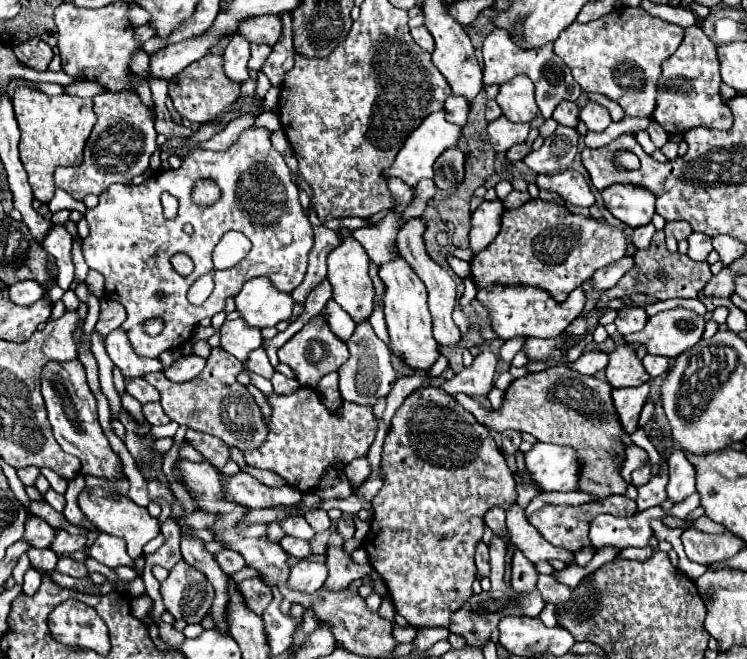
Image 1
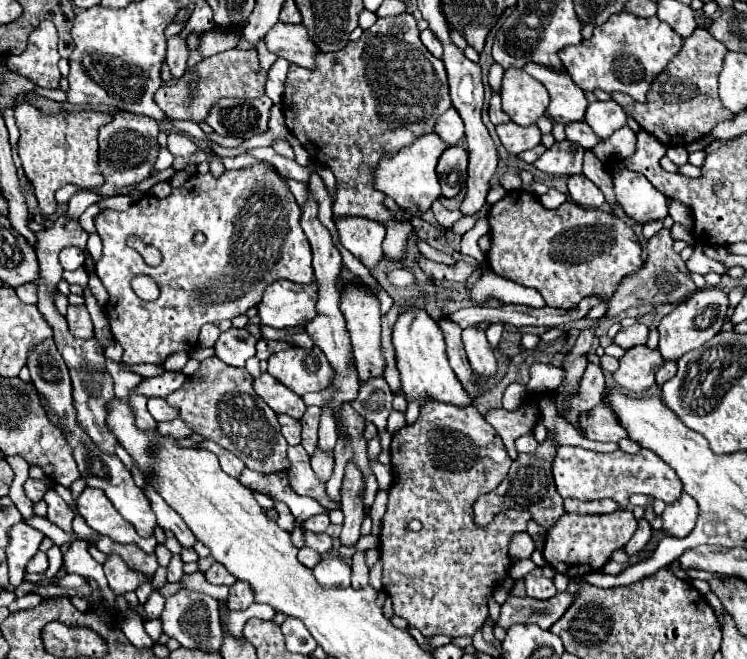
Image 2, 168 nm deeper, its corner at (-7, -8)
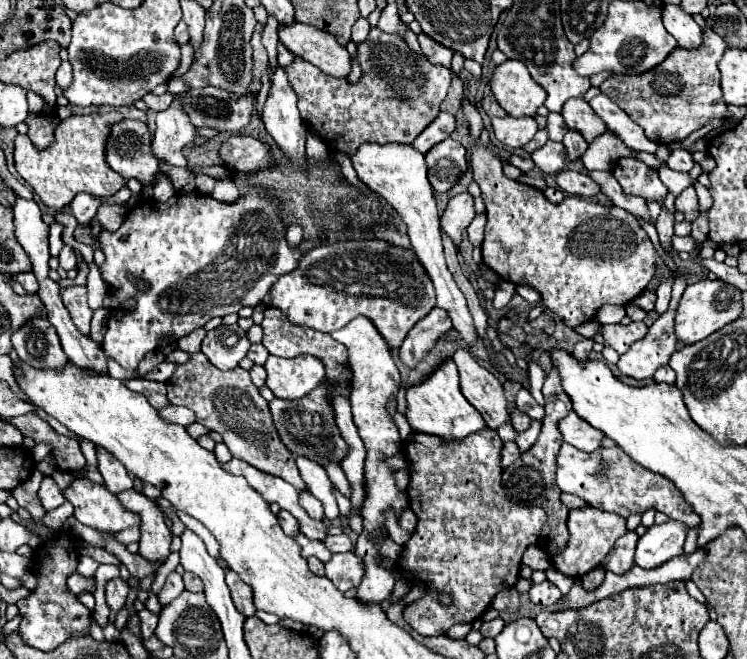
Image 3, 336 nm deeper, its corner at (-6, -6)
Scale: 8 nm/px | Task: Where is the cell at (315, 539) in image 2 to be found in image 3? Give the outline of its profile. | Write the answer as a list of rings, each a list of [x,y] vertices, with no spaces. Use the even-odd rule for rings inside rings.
[[[345,534],[327,536],[323,542],[325,542],[325,546],[327,546],[331,552],[351,552],[351,550],[353,550],[353,544],[351,544],[349,536],[345,536]]]

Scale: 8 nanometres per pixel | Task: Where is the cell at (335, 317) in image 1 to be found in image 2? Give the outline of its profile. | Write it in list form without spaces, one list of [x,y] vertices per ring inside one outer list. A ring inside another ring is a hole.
[[[322,410],[322,420],[320,420],[320,442],[318,446],[322,448],[322,452],[332,452],[336,446],[338,434],[336,434],[336,422],[330,416],[330,410]]]

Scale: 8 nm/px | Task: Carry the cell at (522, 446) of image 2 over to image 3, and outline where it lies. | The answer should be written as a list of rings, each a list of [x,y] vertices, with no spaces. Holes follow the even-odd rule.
[[[513,412],[511,422],[513,422],[513,428],[515,428],[517,434],[523,434],[531,426],[531,418],[527,414],[523,414],[523,412]]]

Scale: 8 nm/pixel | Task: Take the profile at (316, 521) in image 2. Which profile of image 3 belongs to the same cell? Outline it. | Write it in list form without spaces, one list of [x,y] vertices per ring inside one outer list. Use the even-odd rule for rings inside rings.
[[[303,494],[301,496],[301,504],[303,508],[307,510],[307,514],[313,518],[313,520],[323,520],[323,508],[321,508],[321,502],[311,496],[311,494]]]

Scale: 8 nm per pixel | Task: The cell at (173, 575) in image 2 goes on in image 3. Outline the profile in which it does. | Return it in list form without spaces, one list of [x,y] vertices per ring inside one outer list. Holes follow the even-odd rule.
[[[171,572],[169,576],[167,576],[167,582],[165,582],[165,586],[163,586],[163,592],[159,594],[159,602],[161,602],[161,606],[165,606],[165,604],[169,604],[171,600],[175,600],[181,592],[183,592],[183,578],[181,578],[181,574],[177,574],[177,572]]]

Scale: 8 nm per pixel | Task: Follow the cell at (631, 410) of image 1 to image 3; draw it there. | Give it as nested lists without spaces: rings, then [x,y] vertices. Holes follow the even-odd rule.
[[[569,412],[569,416],[559,422],[559,430],[563,434],[563,442],[573,444],[575,448],[585,452],[593,452],[601,448],[601,442],[605,438],[603,432],[597,432],[597,428],[585,424],[585,420],[577,416],[577,412]]]

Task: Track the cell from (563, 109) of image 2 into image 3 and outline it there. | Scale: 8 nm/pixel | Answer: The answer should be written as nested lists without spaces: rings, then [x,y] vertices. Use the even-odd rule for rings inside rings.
[[[585,98],[567,100],[565,108],[561,110],[561,116],[565,118],[565,124],[571,130],[579,130],[587,142],[591,142],[593,138],[597,138],[607,130],[607,126],[599,120],[599,116],[593,112],[593,108]]]

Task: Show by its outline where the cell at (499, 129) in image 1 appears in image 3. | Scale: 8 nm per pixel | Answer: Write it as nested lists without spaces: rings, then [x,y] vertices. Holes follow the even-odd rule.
[[[493,118],[493,132],[507,148],[523,148],[537,132],[535,118]]]

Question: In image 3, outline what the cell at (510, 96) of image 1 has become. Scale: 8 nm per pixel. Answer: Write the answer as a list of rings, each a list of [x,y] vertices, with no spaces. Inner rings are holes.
[[[505,60],[503,64],[499,64],[491,76],[491,90],[493,96],[497,98],[497,102],[501,104],[501,108],[513,116],[513,118],[521,118],[521,116],[535,116],[537,108],[545,102],[547,94],[545,90],[531,78],[529,70],[525,68],[525,64],[521,64],[519,60]]]

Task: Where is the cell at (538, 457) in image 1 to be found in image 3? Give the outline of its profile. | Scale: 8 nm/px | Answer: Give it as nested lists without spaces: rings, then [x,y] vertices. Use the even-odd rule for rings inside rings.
[[[563,444],[557,454],[557,486],[561,492],[583,498],[593,508],[613,512],[623,518],[655,508],[659,512],[665,512],[669,518],[689,524],[691,528],[699,522],[699,516],[695,514],[691,504],[685,504],[685,498],[681,496],[681,492],[677,492],[677,488],[673,488],[673,482],[669,482],[669,478],[641,468],[641,464],[637,464],[617,446],[599,448],[595,452],[581,452],[569,444]]]

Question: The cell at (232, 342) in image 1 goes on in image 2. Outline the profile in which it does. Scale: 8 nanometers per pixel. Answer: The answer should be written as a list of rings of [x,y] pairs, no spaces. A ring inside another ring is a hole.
[[[230,328],[216,340],[214,352],[228,366],[242,368],[256,354],[256,338],[246,328]]]

